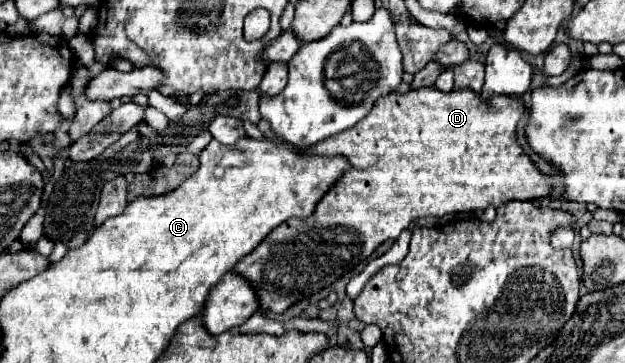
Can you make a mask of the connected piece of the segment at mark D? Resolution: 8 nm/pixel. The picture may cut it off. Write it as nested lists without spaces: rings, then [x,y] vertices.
[[[417,88],[411,90],[407,94],[391,94],[391,96],[381,96],[379,104],[375,104],[375,108],[371,110],[369,116],[365,116],[359,124],[355,124],[353,128],[347,128],[343,132],[339,132],[339,136],[331,136],[331,140],[323,140],[323,144],[317,144],[315,148],[307,148],[307,154],[343,154],[349,158],[349,162],[353,162],[353,170],[347,172],[325,196],[323,200],[319,200],[313,216],[309,216],[307,220],[287,220],[283,222],[279,228],[275,228],[275,232],[271,232],[271,236],[267,236],[267,240],[263,240],[263,244],[259,244],[259,248],[255,248],[255,252],[247,254],[247,258],[243,258],[233,270],[239,272],[241,276],[247,276],[247,280],[253,280],[255,290],[259,292],[259,300],[261,300],[261,310],[265,312],[275,312],[281,314],[285,312],[291,304],[333,286],[343,274],[351,272],[357,264],[365,262],[379,244],[383,244],[385,240],[397,240],[397,236],[401,234],[401,230],[405,230],[415,218],[423,218],[423,216],[435,216],[441,218],[445,214],[459,214],[459,212],[473,212],[473,210],[481,210],[487,206],[503,206],[505,202],[511,200],[539,200],[545,196],[551,196],[553,186],[551,186],[551,176],[543,174],[535,162],[525,154],[523,146],[519,146],[517,140],[517,124],[521,120],[525,112],[525,104],[521,98],[517,96],[495,96],[491,100],[481,100],[479,94],[475,94],[471,88],[461,88],[461,90],[451,90],[451,92],[439,92],[437,88]]]

